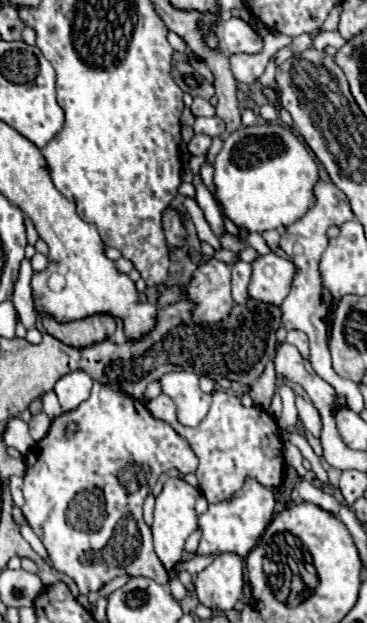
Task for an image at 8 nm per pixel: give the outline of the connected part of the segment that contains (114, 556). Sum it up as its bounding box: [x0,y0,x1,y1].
[21,382,197,594]

